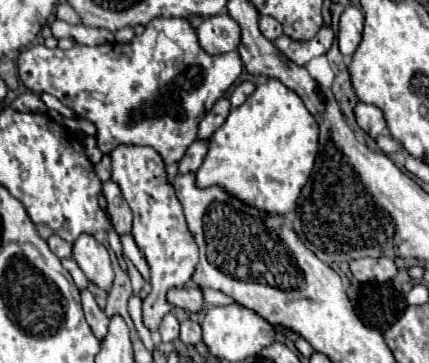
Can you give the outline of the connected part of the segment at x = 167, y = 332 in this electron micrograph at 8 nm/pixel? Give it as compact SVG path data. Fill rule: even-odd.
M171 312L163 318L163 322L159 326L159 334L161 334L163 342L173 342L179 338L179 320Z

